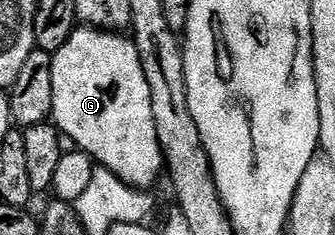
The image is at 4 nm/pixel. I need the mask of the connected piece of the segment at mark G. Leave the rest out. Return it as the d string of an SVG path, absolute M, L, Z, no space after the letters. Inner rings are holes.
M81 26L74 30L66 43L53 54L52 68L54 69L54 105L52 106L51 122L56 130L67 142L68 139L72 142L69 144L85 151L92 158L93 163L110 169L110 173L117 175L126 185L141 189L152 189L152 186L156 183L156 178L159 175L161 178L164 171L164 158L158 145L158 129L154 129L154 105L150 101L150 85L146 85L146 73L142 73L142 61L138 61L138 49L131 38L124 33L101 31L94 27Z

